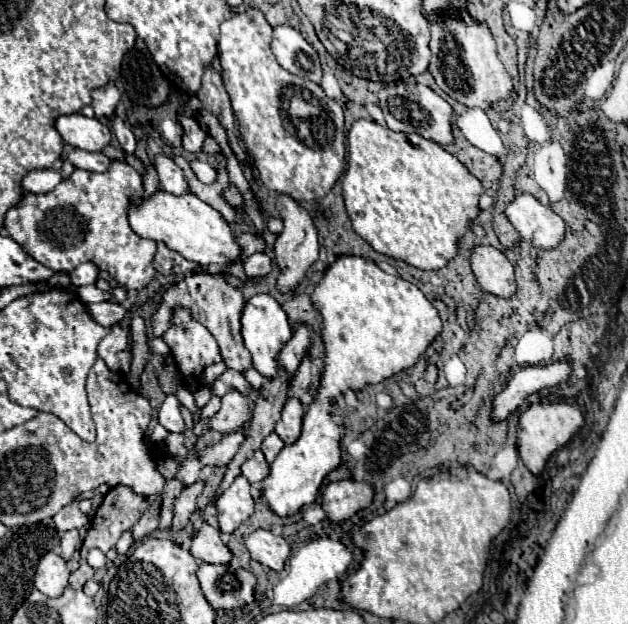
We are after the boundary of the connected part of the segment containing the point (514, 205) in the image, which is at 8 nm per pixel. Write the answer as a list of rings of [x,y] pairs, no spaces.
[[[530,194],[516,196],[506,206],[506,216],[522,240],[534,248],[552,250],[564,240],[564,220],[550,206],[542,206]]]

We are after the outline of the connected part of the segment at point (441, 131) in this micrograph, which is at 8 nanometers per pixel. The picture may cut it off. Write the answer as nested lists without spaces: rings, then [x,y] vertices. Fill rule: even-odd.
[[[394,82],[394,84],[386,84],[380,94],[378,94],[378,104],[384,112],[386,124],[388,128],[392,128],[394,132],[404,132],[404,134],[420,134],[432,142],[438,142],[442,146],[446,144],[454,144],[454,136],[452,136],[452,106],[438,96],[434,90],[430,90],[424,84],[416,84],[416,82]]]

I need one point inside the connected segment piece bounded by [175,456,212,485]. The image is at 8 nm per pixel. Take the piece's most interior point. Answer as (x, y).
(191, 469)

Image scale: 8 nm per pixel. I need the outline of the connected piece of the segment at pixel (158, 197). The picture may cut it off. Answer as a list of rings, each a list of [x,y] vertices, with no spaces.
[[[156,192],[154,196],[142,200],[142,204],[132,204],[128,210],[130,226],[144,238],[152,238],[156,242],[166,242],[168,248],[180,252],[186,260],[196,262],[200,266],[218,266],[228,268],[242,256],[242,248],[236,242],[228,222],[216,212],[212,206],[202,202],[196,194],[188,192],[182,196],[174,196],[170,192]]]

